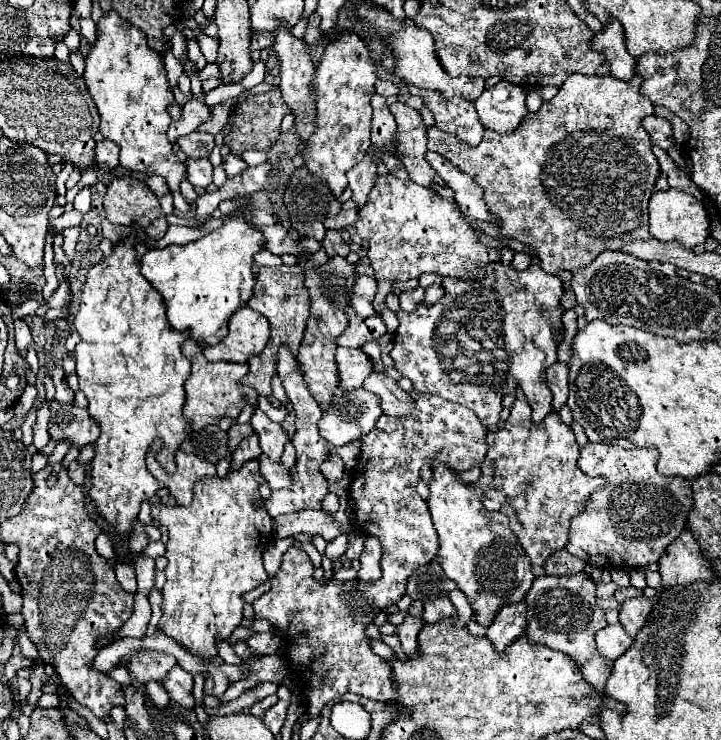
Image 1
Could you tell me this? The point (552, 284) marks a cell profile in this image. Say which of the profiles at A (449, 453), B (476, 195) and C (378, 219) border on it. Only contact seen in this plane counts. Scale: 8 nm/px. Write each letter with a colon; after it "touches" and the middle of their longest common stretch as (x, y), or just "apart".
A: touches (457, 403)
B: apart
C: touches (473, 280)

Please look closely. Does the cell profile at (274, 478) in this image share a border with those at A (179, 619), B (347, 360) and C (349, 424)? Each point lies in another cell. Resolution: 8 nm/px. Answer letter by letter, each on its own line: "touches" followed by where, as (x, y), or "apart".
A: touches (260, 471)
B: apart
C: apart

